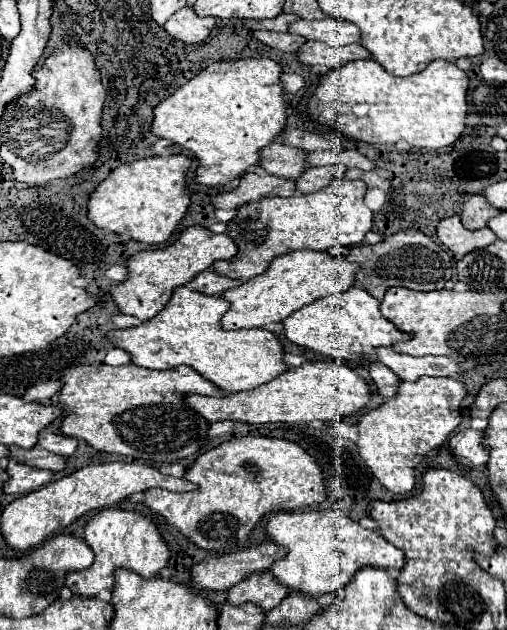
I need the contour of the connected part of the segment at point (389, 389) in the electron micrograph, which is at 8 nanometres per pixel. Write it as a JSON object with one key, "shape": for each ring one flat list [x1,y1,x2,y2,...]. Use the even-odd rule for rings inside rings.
{"shape":[[379,363,369,365,367,371,369,371,369,377,373,379,373,385,375,385,375,389,379,391,381,397,387,399,387,397,395,395,395,389,397,389,397,383,399,383,399,379,395,377,395,373,387,371,387,367,379,365]]}

